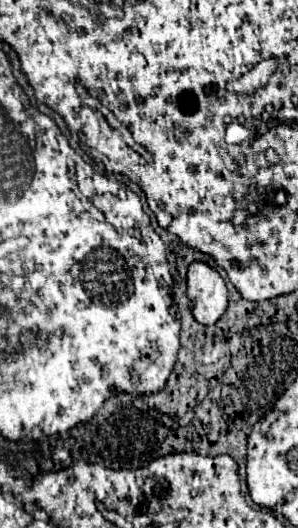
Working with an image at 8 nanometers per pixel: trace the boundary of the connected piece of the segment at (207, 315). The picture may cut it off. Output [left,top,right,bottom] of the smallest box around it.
[188,262,228,326]

